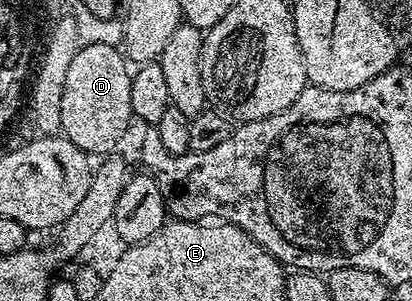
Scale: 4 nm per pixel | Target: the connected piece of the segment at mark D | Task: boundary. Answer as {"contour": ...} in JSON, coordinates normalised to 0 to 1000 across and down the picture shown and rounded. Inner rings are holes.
{"contour":[[[252,143],[204,150],[167,219],[148,336],[148,445],[214,518],[277,502],[294,439],[320,385],[313,292],[320,236],[306,189],[282,156]]]}

